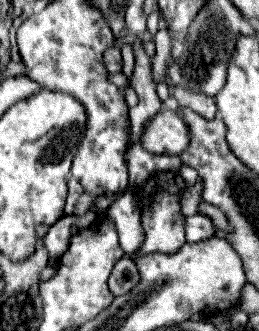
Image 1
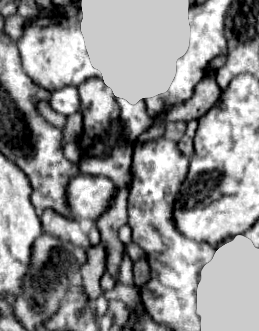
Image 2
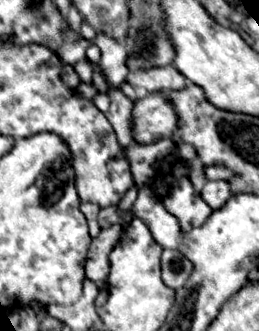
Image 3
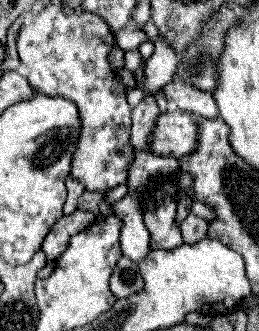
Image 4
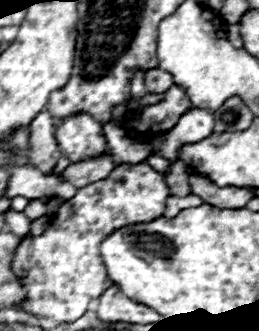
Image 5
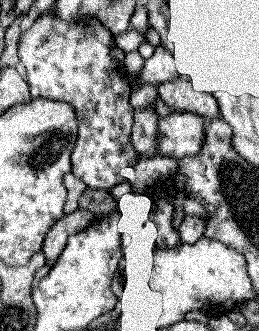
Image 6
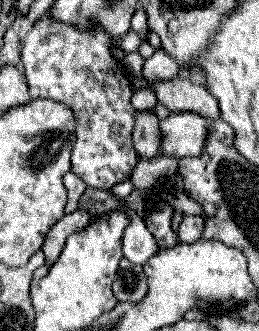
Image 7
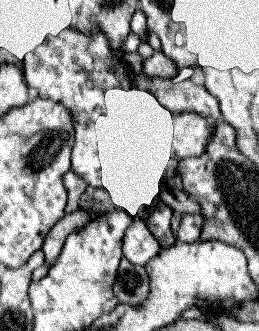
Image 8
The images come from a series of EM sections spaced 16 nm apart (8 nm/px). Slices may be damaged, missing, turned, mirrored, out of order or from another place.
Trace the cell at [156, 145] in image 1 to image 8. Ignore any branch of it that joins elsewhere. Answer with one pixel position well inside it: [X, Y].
[185, 135]

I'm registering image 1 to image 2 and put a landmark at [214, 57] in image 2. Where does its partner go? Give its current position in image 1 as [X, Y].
[50, 277]

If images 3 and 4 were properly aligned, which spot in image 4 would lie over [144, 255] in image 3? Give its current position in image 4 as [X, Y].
[103, 252]

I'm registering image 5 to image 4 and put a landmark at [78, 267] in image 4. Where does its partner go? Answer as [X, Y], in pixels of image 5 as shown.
[243, 165]

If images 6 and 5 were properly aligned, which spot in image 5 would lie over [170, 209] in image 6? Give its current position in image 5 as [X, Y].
[150, 110]

